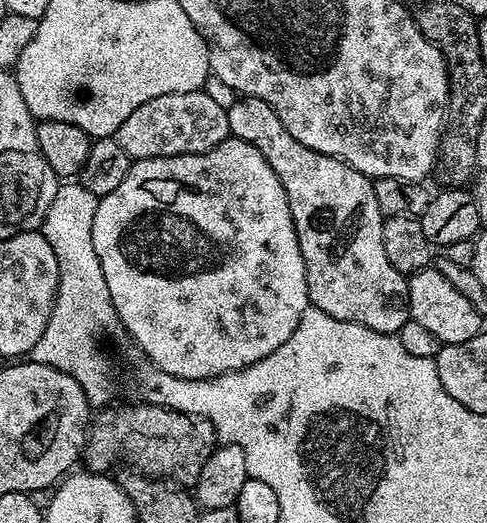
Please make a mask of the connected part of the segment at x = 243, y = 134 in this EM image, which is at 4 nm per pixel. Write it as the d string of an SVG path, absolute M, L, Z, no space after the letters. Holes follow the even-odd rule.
M236 97L227 115L230 137L253 144L265 156L269 168L277 172L281 188L285 188L305 260L308 303L316 310L329 312L337 320L356 322L373 328L373 332L398 335L399 329L409 322L408 279L385 256L385 240L381 240L384 216L381 208L377 208L374 181L340 158L325 156L293 140L277 112L265 100ZM301 148L304 148L303 154L297 154ZM309 160L325 162L325 176L329 172L331 178L307 180L307 168L315 168Z

